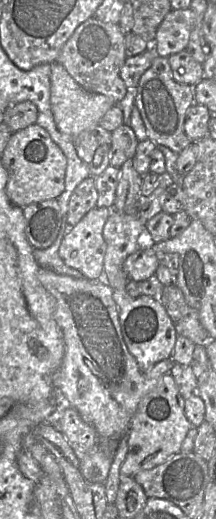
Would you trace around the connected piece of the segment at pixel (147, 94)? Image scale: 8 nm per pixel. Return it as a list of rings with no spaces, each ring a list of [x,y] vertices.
[[[157,56],[151,66],[141,76],[136,87],[135,106],[144,122],[148,138],[156,145],[163,145],[180,153],[192,141],[184,130],[187,110],[195,103],[194,86],[174,80],[168,58]]]

